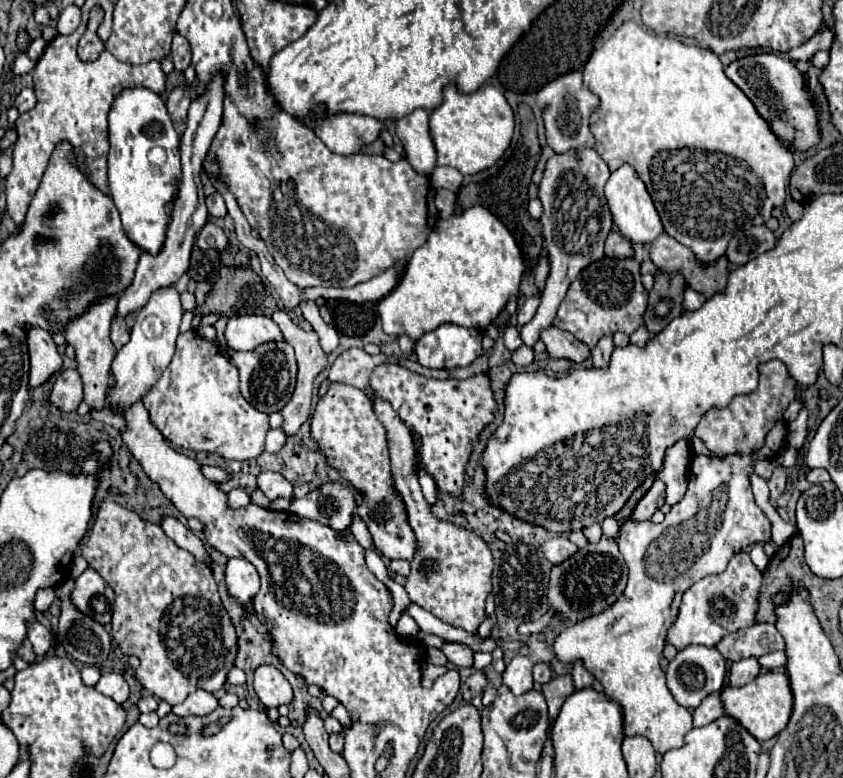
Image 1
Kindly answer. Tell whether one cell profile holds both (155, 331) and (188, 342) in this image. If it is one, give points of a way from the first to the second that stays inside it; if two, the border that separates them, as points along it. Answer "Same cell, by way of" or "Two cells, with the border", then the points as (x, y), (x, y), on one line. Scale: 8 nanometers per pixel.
Two cells, with the border (142, 401), (146, 392), (160, 379), (163, 371), (172, 361), (179, 333)

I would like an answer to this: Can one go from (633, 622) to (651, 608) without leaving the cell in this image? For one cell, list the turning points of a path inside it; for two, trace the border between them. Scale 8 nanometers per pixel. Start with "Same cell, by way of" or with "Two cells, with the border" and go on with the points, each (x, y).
Same cell, by way of (642, 613)

